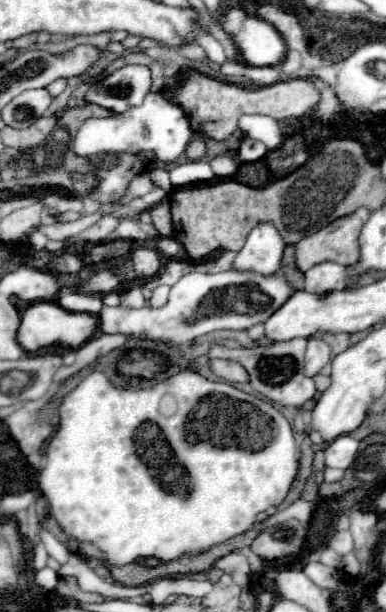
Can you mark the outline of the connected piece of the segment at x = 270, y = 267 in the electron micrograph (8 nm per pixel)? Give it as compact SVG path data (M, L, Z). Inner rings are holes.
M259 223L247 237L245 247L237 253L235 271L255 271L259 275L275 275L281 267L285 241L271 223Z

